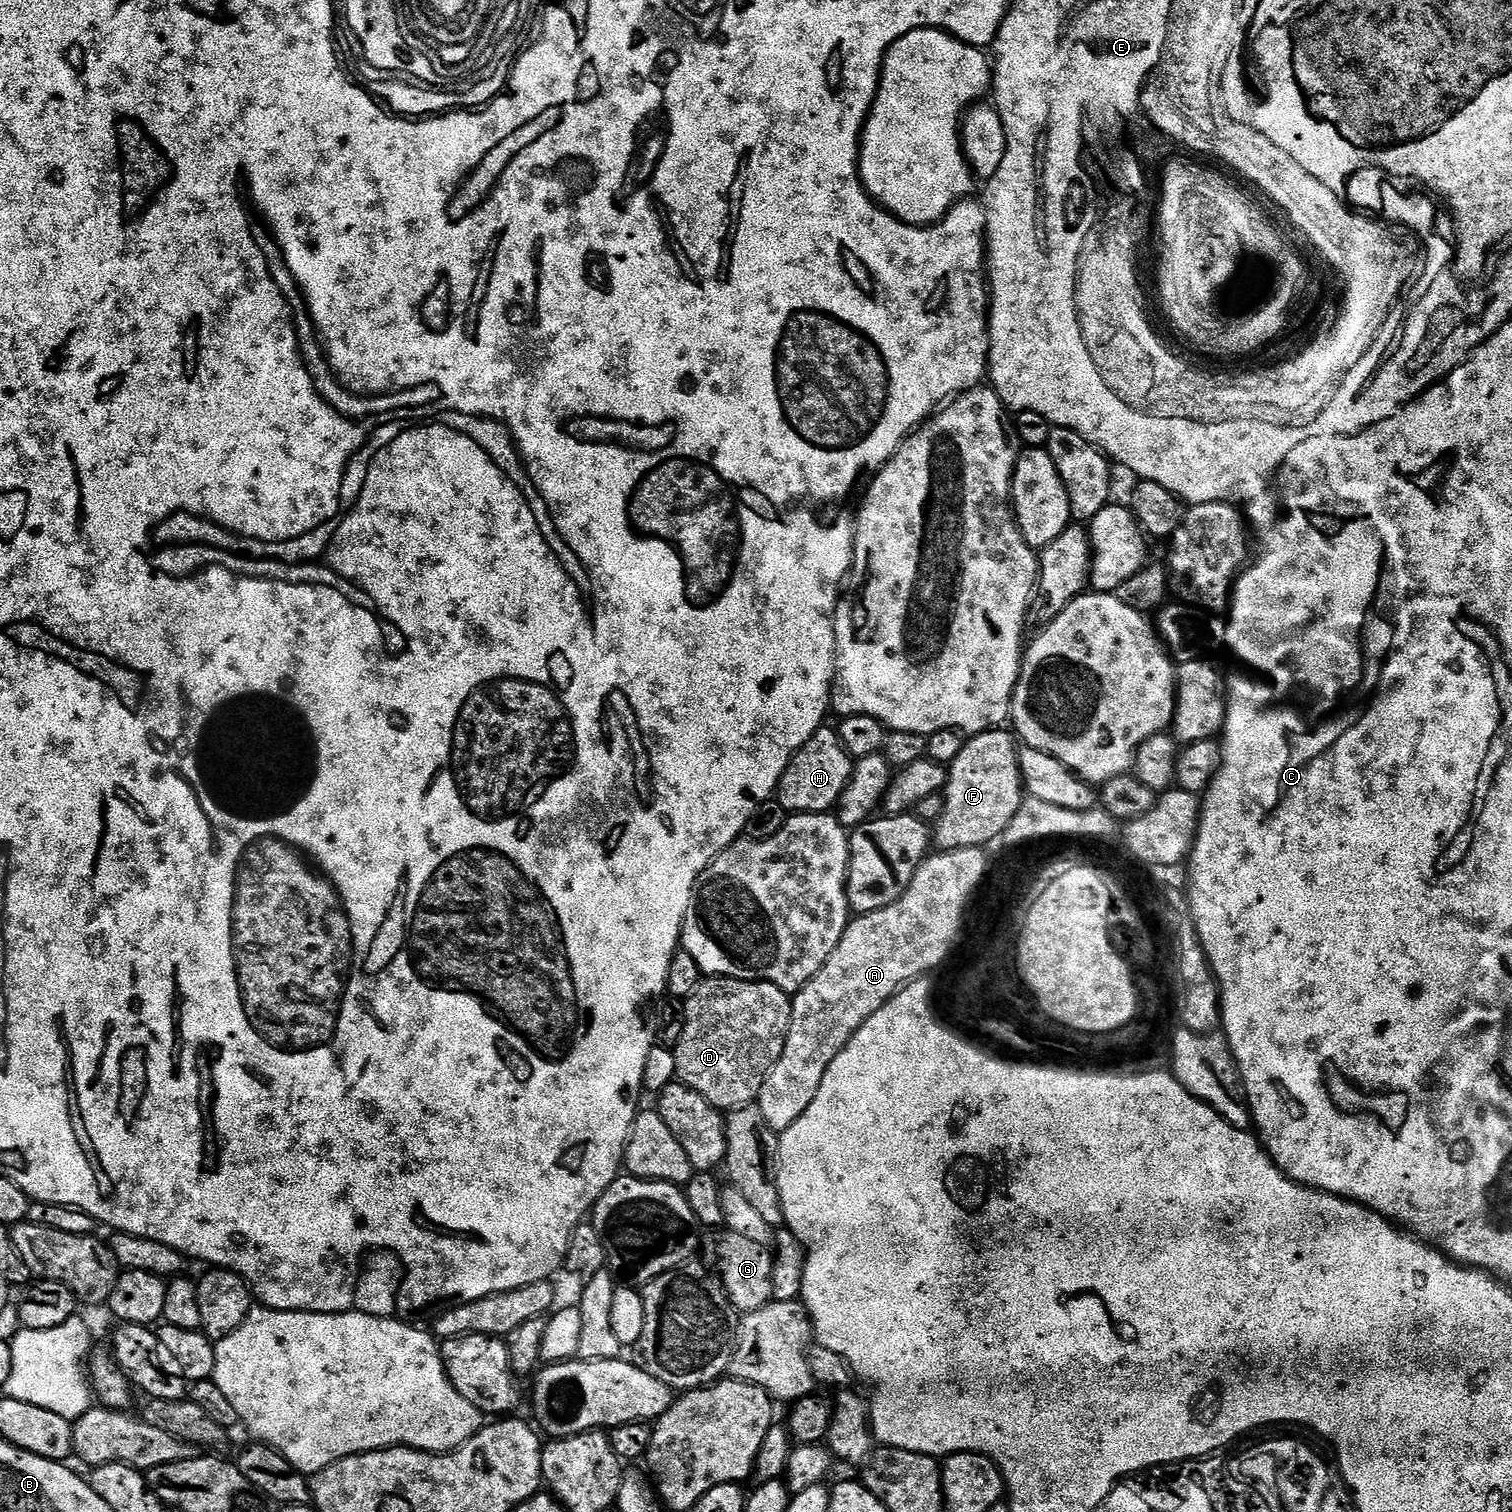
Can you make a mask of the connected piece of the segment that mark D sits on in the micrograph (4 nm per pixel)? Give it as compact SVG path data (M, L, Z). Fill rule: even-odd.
M710 976L701 980L698 990L684 1001L686 1027L675 1046L676 1074L679 1083L690 1086L715 1108L731 1110L756 1104L760 1091L786 1046L790 1030L792 1001L789 993L765 980L735 980Z

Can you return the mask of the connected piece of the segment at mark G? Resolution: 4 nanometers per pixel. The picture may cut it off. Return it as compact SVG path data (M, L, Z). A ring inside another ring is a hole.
M712 1230L703 1237L702 1252L716 1263L718 1279L737 1313L747 1314L754 1310L762 1310L762 1306L772 1303L774 1256L769 1248L737 1232Z

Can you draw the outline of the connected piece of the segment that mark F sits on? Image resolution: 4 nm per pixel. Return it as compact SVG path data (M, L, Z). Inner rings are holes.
M989 730L977 732L971 738L965 739L962 746L962 754L954 758L954 762L948 768L948 783L942 793L944 798L944 810L942 818L935 821L934 840L940 843L944 850L953 848L978 848L988 846L991 840L999 841L1011 819L1019 813L1020 804L1023 803L1026 793L1024 780L1020 776L1020 753L1018 740L1011 731Z

